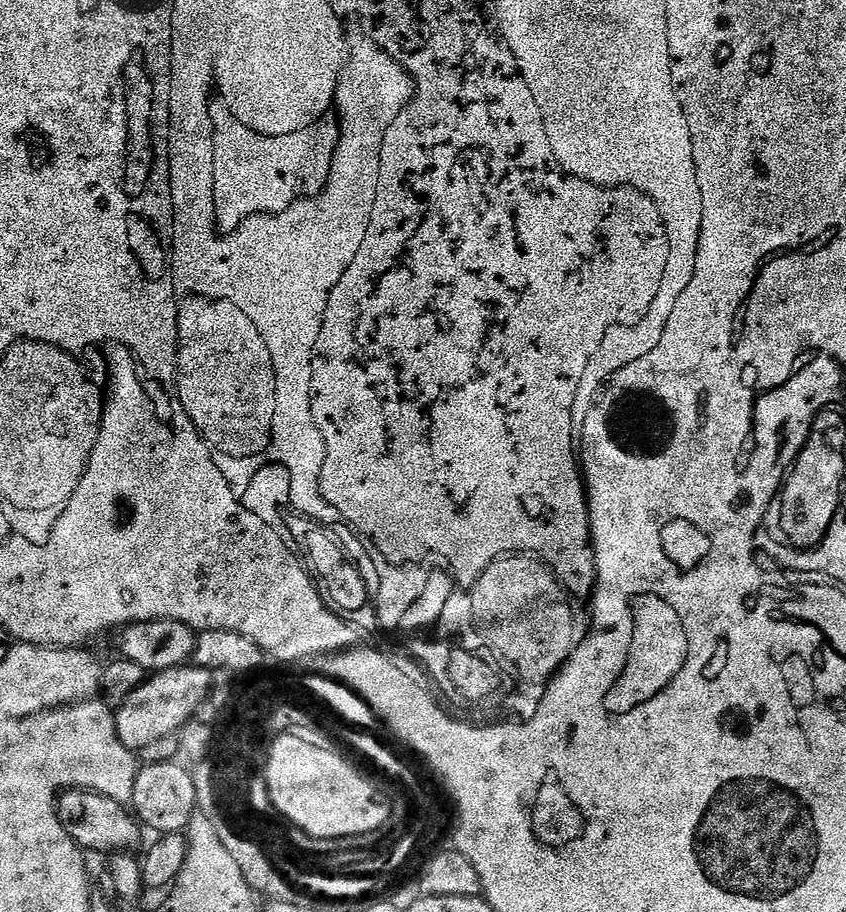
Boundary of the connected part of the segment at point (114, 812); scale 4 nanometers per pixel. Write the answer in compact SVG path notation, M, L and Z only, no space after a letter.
M74 788L60 793L56 801L56 813L70 838L74 838L74 842L81 850L87 850L89 853L90 851L108 852L107 854L131 853L140 844L142 828L137 817L114 798Z

